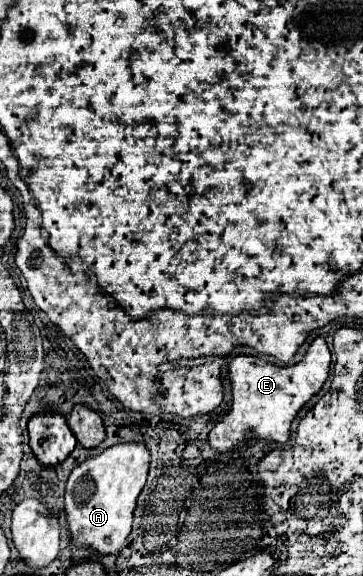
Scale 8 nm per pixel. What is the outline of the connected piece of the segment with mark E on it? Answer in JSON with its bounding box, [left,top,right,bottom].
[208,337,330,453]

